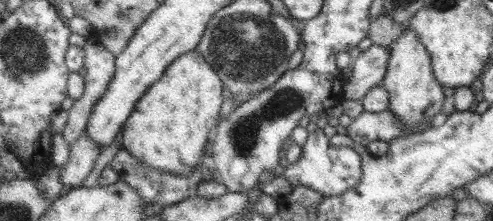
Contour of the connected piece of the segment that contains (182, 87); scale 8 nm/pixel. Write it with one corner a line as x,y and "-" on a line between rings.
196,49
177,57
157,81
135,104
135,109
122,127
120,147
129,151
137,160
143,161
147,168
164,171
173,175
188,175
194,169
200,169
205,161
205,145
210,139
219,111
224,100
223,83
211,65
197,53

